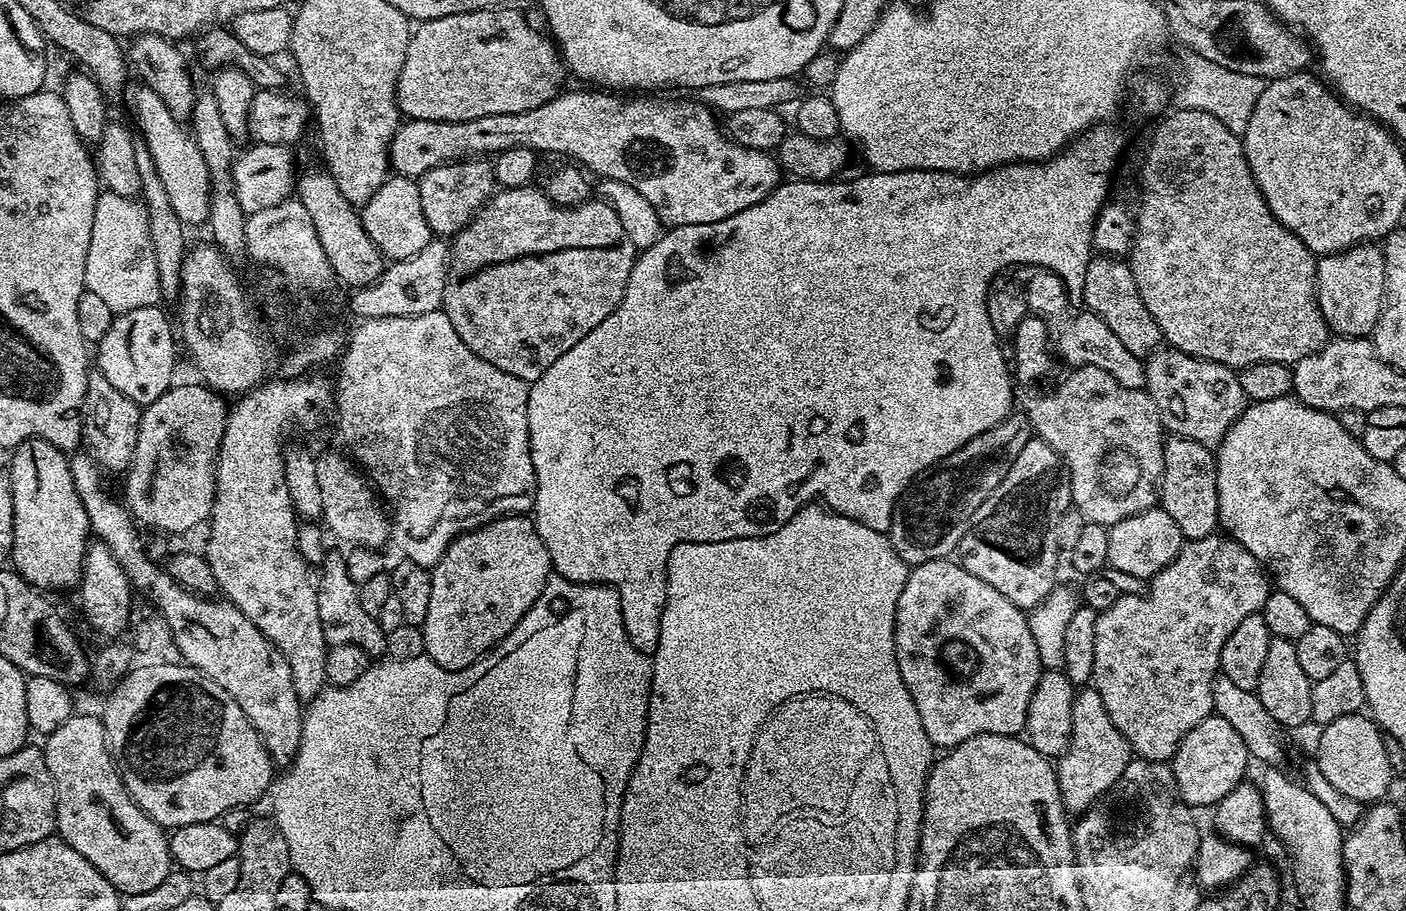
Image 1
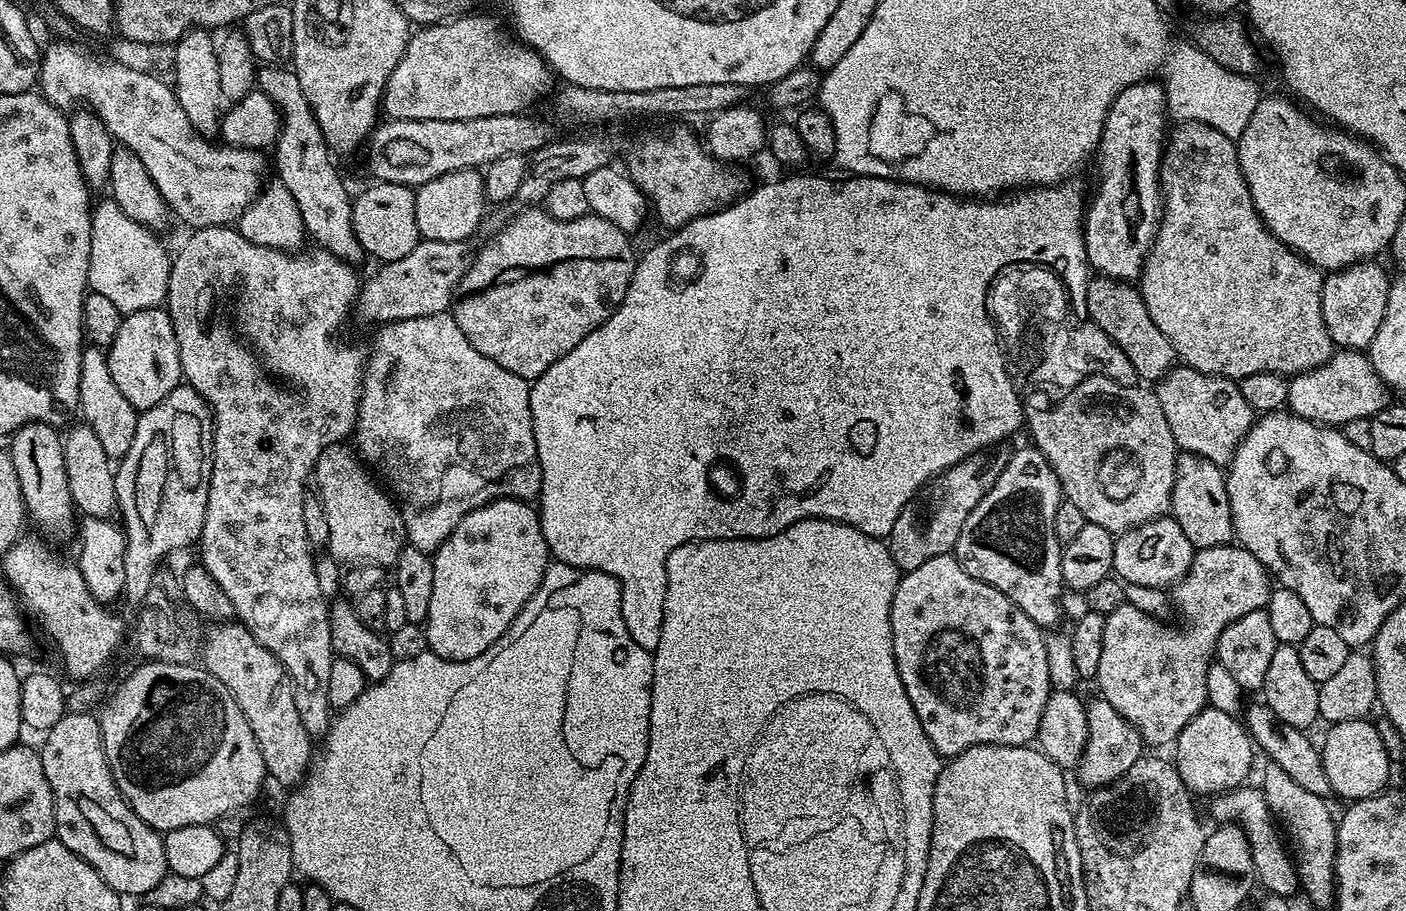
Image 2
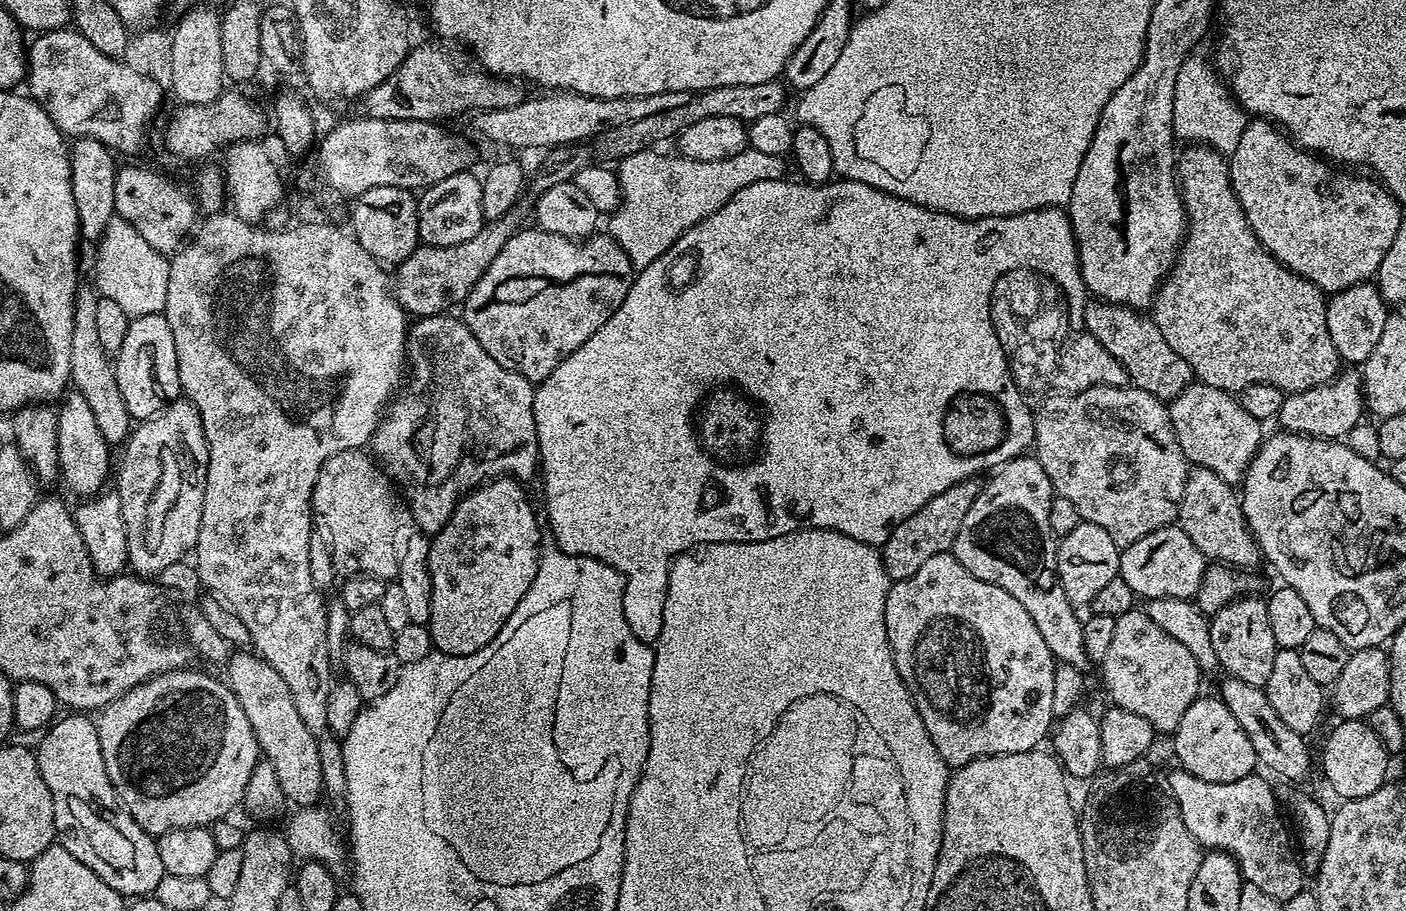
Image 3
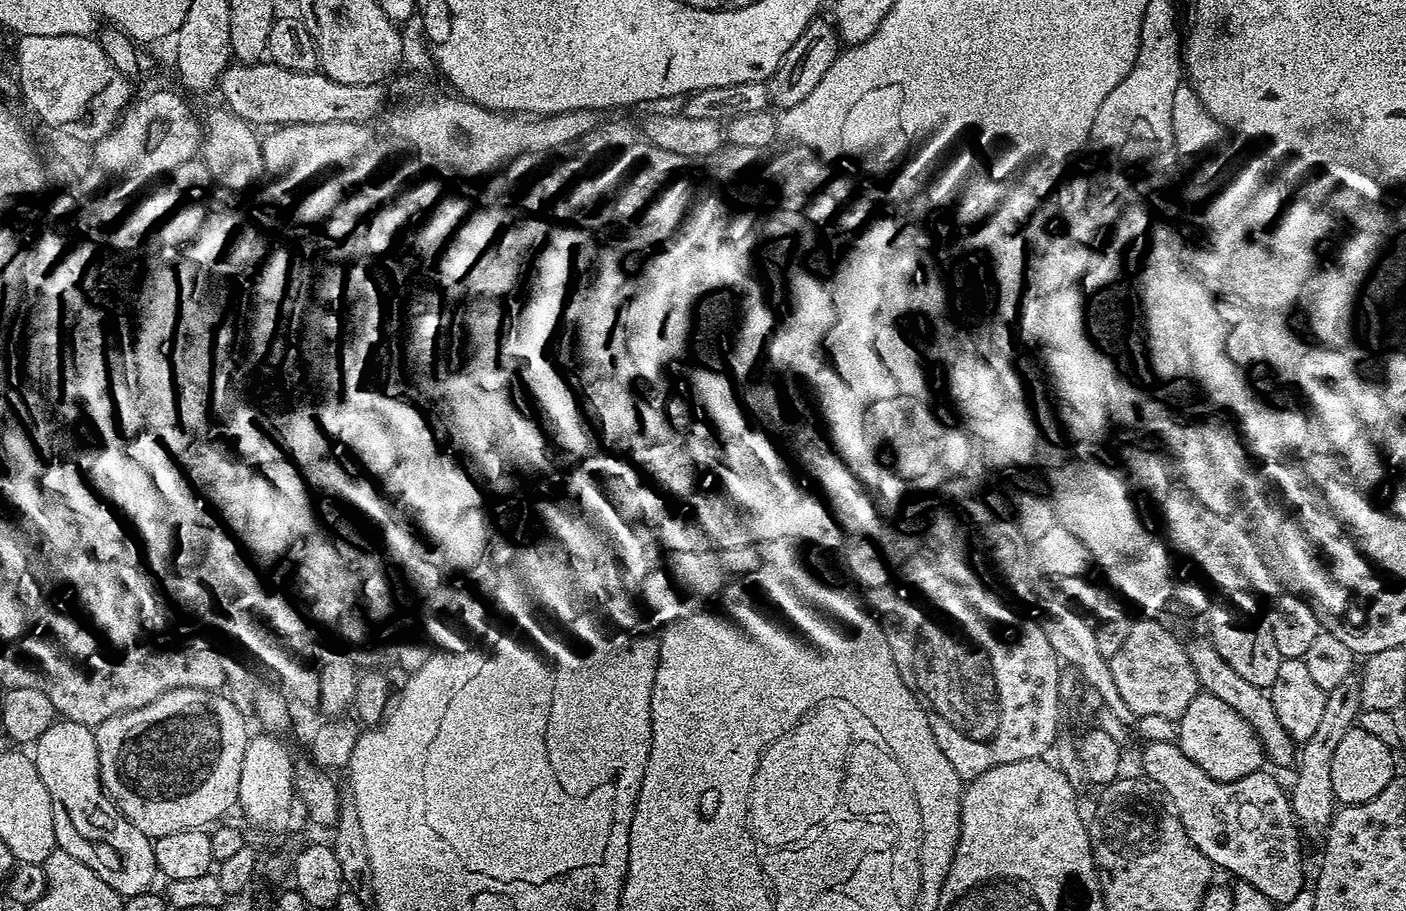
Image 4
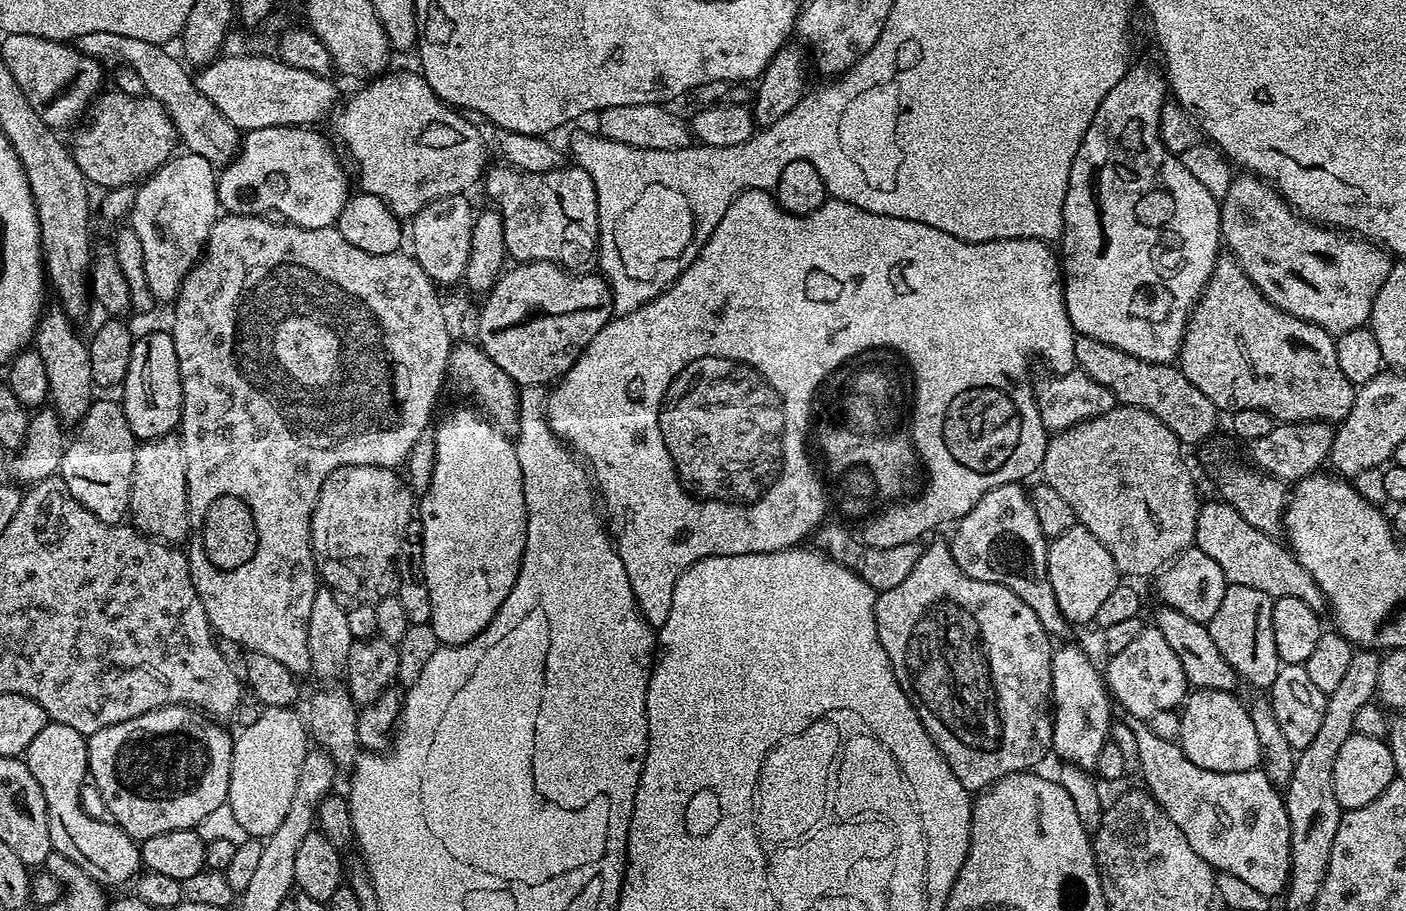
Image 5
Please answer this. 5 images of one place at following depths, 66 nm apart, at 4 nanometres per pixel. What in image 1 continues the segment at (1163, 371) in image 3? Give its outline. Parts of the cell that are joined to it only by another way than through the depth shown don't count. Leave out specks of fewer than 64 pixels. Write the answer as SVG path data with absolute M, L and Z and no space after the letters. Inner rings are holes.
M1103 254L1093 255L1086 266L1086 278L1082 281L1082 304L1087 311L1102 318L1106 326L1110 326L1110 330L1114 330L1114 334L1122 341L1122 346L1130 350L1130 354L1147 358L1161 347L1158 322L1154 322L1150 310L1146 310L1146 302L1142 302L1142 294L1138 294L1134 274L1123 259Z

